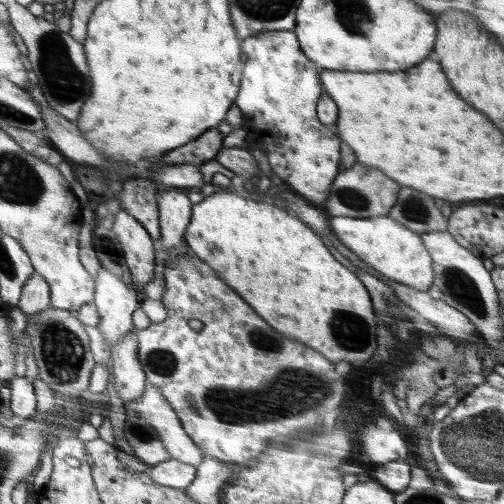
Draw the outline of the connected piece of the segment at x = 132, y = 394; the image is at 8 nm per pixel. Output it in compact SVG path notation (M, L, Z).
M138 330L126 335L112 351L113 383L118 387L118 395L124 399L125 405L142 399L146 395L149 379L140 359Z

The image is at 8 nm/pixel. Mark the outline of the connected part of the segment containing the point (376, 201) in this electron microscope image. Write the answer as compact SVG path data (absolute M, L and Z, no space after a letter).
M362 164L352 166L336 176L336 184L332 185L332 196L328 198L323 210L328 210L330 217L376 218L391 212L398 198L400 186L390 180L380 170L364 168Z

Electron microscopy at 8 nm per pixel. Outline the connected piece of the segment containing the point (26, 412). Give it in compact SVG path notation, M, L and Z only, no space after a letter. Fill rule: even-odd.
M16 377L10 382L13 393L11 410L15 417L21 420L32 419L39 410L38 390L36 385L27 377Z

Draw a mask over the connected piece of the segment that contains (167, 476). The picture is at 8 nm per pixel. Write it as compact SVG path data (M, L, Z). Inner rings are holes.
M172 458L168 462L162 462L152 467L152 479L164 486L187 489L198 478L200 468Z

